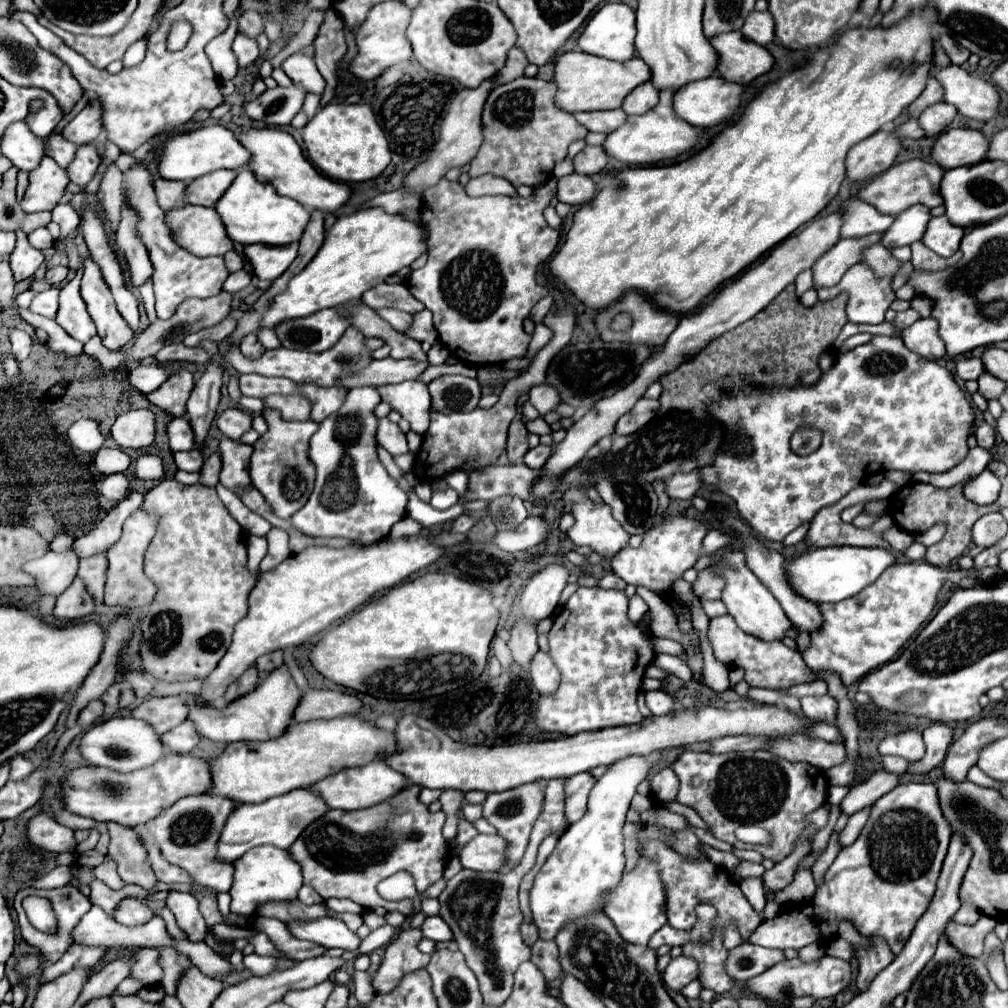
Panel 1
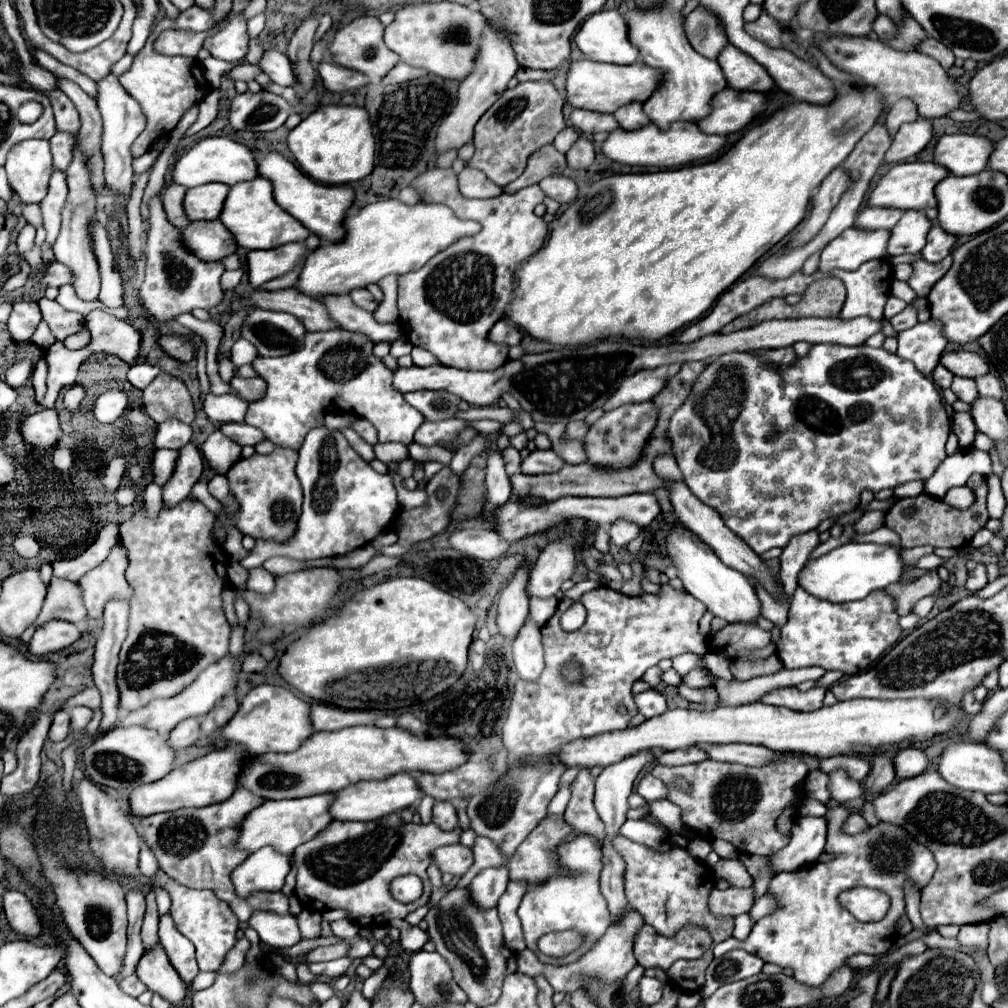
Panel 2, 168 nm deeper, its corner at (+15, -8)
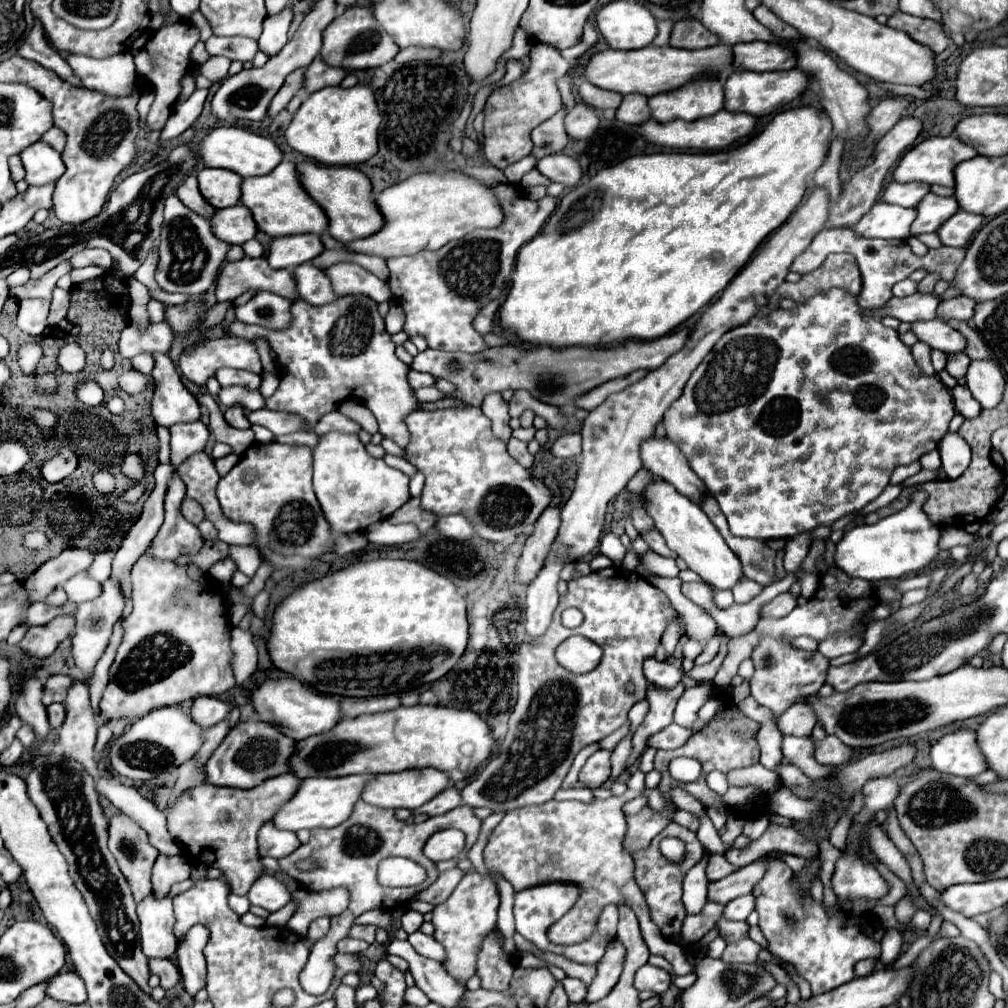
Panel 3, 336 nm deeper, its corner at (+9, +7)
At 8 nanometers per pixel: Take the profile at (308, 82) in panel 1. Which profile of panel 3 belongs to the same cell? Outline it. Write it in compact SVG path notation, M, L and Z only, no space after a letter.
M284 7L276 15L268 15L262 23L262 35L258 39L260 51L264 51L268 57L276 55L286 43L288 43L288 29L294 19L294 11Z

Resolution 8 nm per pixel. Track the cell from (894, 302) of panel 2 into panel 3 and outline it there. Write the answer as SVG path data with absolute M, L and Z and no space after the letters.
M904 279L904 281L898 281L894 285L894 297L906 297L906 295L914 295L918 291L918 283L912 281L912 279Z

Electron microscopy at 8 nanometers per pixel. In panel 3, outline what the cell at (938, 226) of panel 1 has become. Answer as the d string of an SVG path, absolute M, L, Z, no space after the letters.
M958 211L938 229L938 237L942 245L966 247L972 241L972 237L978 233L978 229L982 227L982 221L984 221L982 215Z

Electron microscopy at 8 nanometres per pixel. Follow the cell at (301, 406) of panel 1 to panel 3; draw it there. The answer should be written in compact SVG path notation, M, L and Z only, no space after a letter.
M342 295L318 307L306 301L294 301L290 313L290 325L278 333L242 321L232 321L228 327L228 331L240 339L266 339L276 353L280 387L266 399L266 407L300 415L306 421L306 429L312 431L322 415L334 411L344 399L356 399L374 413L384 437L406 447L410 433L404 425L404 417L418 409L418 399L412 395L412 387L406 379L410 367L394 355L396 347L378 313L378 303L370 301L370 297Z

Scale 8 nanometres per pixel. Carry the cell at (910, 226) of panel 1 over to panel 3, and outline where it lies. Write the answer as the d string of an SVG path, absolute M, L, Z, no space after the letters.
M928 193L918 203L916 209L918 209L918 217L912 223L912 235L938 231L940 225L960 209L960 205L954 197L940 197L936 193Z

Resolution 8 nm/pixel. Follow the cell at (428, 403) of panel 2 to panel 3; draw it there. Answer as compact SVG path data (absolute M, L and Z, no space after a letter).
M414 369L408 371L408 383L412 385L412 389L418 389L418 387L432 387L434 381L436 381L436 379L434 379L430 373L420 373L420 371L414 371Z

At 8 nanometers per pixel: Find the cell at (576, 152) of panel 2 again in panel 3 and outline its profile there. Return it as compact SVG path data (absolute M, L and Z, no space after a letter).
M576 103L566 115L566 133L574 139L590 139L598 129L598 113L586 103Z

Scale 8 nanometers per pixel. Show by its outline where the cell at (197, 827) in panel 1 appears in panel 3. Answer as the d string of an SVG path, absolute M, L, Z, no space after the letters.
M286 773L274 779L268 779L264 785L254 789L234 789L234 787L218 787L218 785L198 785L178 797L170 805L168 831L180 839L188 853L196 859L200 853L200 861L208 867L218 867L224 871L226 879L232 883L232 893L246 895L252 883L262 875L262 863L258 857L256 835L260 827L274 817L274 813L294 797L300 777L294 773Z

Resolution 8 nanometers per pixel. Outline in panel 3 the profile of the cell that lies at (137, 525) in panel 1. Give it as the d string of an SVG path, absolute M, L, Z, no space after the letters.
M78 573L74 575L70 581L64 583L64 591L68 595L68 601L70 603L84 603L84 601L90 601L94 597L100 595L100 583L90 579L88 573Z

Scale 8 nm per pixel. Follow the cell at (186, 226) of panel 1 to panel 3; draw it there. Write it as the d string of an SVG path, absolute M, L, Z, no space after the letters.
M236 205L230 209L220 209L212 219L212 231L218 239L226 243L242 245L250 239L254 239L258 227L248 207Z

